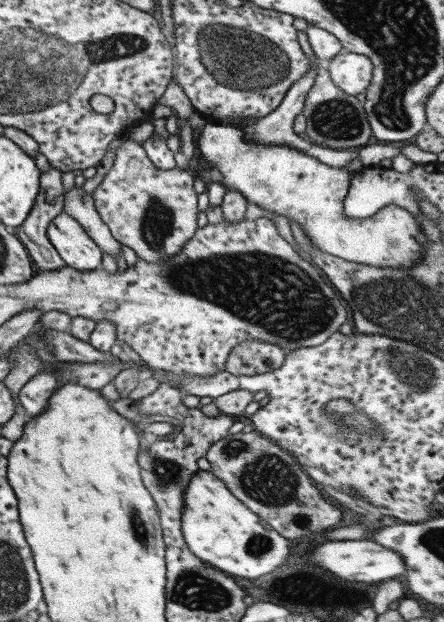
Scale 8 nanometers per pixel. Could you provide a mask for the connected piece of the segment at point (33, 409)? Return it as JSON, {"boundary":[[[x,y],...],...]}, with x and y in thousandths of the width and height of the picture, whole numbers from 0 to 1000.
{"boundary":[[[83,600],[38,632],[38,641],[63,667],[74,672],[97,662],[108,640],[122,632],[133,616],[133,608],[115,600]]]}

